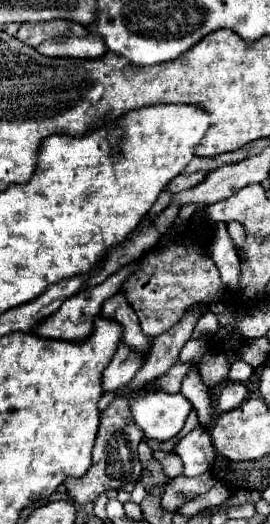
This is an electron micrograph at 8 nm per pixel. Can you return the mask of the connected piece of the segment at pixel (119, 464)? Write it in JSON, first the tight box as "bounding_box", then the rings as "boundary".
{"bounding_box":[64,397,142,503],"boundary":[[[124,397],[114,399],[108,409],[100,415],[100,431],[96,437],[96,445],[92,451],[92,467],[88,473],[80,479],[68,479],[64,481],[68,489],[68,497],[76,503],[92,503],[96,501],[98,495],[110,491],[110,489],[120,489],[126,483],[136,483],[142,471],[140,459],[138,459],[138,443],[142,441],[142,431],[134,423],[132,413],[130,413],[130,403]]]}

